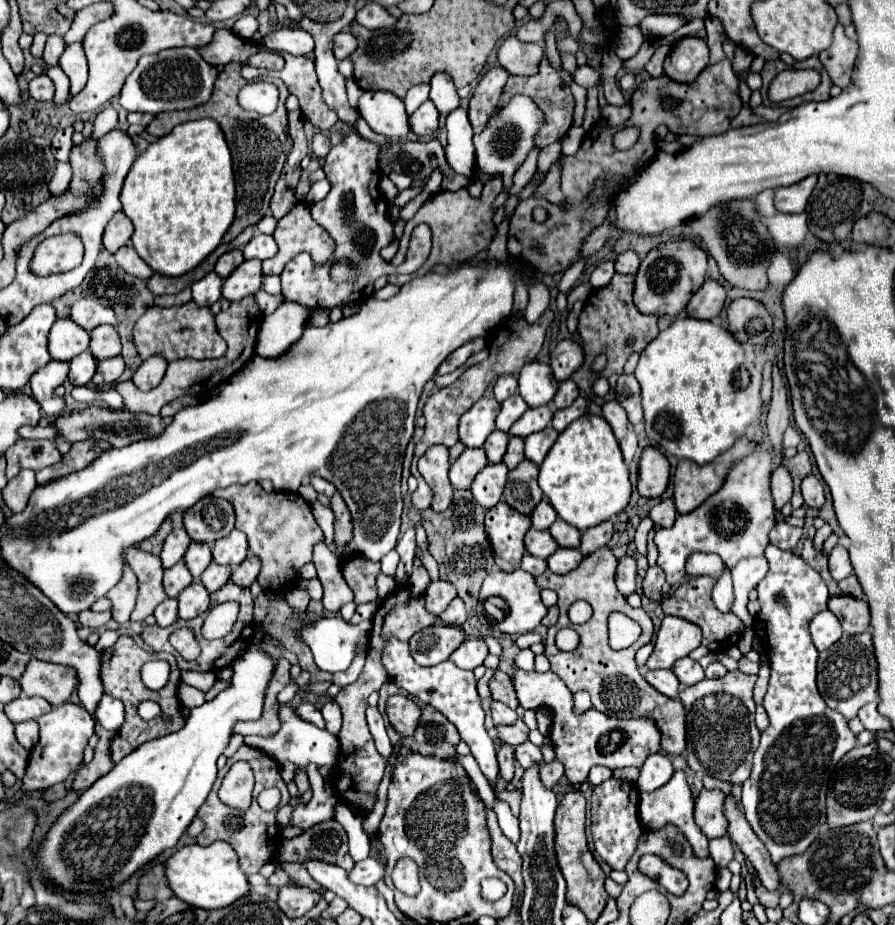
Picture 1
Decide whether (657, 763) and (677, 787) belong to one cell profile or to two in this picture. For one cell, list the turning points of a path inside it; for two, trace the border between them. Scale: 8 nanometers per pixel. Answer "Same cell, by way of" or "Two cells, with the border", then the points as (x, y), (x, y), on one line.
Two cells, with the border (640, 792), (655, 792), (656, 790), (658, 790), (658, 788), (664, 786), (664, 784), (667, 784), (672, 779), (676, 767)

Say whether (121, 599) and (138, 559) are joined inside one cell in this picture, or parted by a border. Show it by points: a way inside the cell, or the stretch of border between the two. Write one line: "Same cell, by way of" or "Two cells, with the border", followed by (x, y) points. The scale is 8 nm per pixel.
Two cells, with the border (127, 565), (131, 566), (131, 569), (137, 576), (137, 600), (135, 603), (135, 608), (133, 609), (133, 612), (131, 613), (129, 620)

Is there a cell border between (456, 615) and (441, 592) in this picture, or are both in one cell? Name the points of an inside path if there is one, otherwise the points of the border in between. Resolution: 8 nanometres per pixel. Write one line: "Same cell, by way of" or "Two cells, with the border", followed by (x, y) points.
Two cells, with the border (440, 617), (440, 614), (442, 614), (442, 612), (444, 612), (444, 610), (448, 608), (450, 602), (457, 597)

